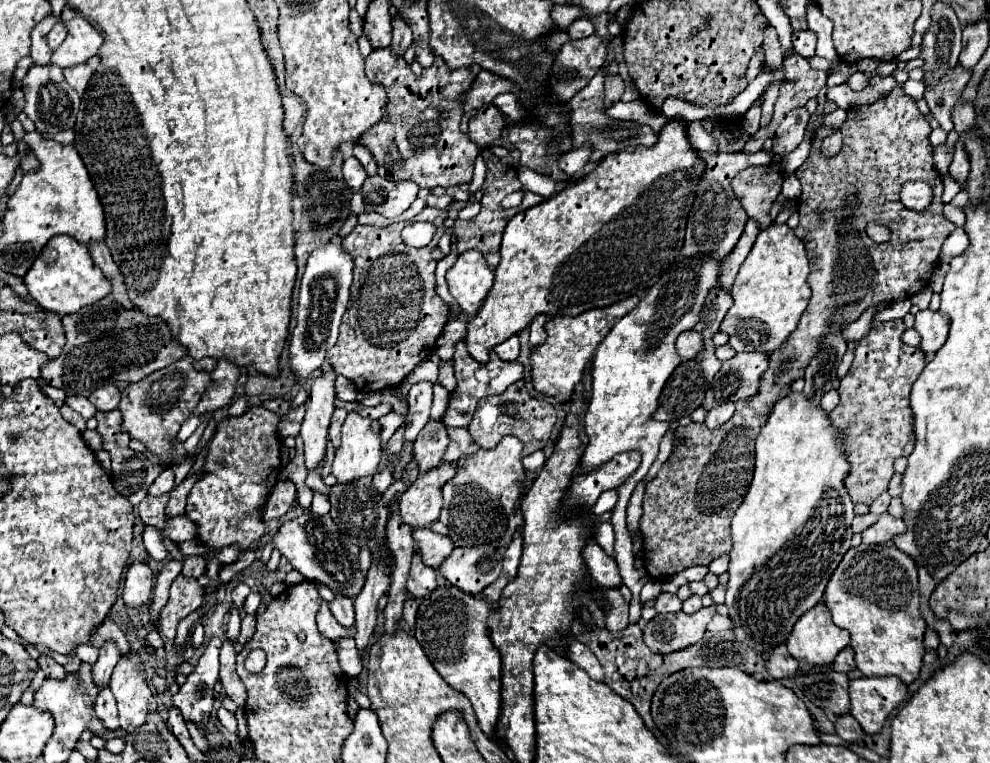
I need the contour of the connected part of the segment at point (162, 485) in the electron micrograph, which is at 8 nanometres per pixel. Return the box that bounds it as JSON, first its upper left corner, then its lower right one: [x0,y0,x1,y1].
[148,469,174,495]

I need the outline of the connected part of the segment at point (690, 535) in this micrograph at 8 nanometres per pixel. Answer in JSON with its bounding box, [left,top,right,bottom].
[640,85,956,581]

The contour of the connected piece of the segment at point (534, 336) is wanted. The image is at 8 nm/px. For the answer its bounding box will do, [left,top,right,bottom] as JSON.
[530,315,546,347]

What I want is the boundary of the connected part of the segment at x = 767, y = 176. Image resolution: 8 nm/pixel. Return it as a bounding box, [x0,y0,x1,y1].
[732,167,782,229]

